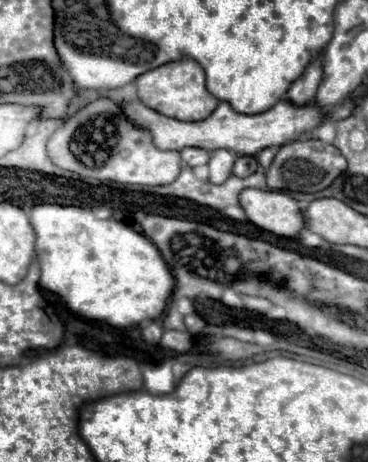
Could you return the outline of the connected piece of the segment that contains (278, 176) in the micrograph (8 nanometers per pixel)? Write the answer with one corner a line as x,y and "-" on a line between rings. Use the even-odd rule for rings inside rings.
318,139
294,141
294,143
280,147
272,165
266,171
266,183
270,189
288,189
288,191
312,193
312,191
326,189
344,169
346,169
346,159
342,157
342,153
334,145
322,143

